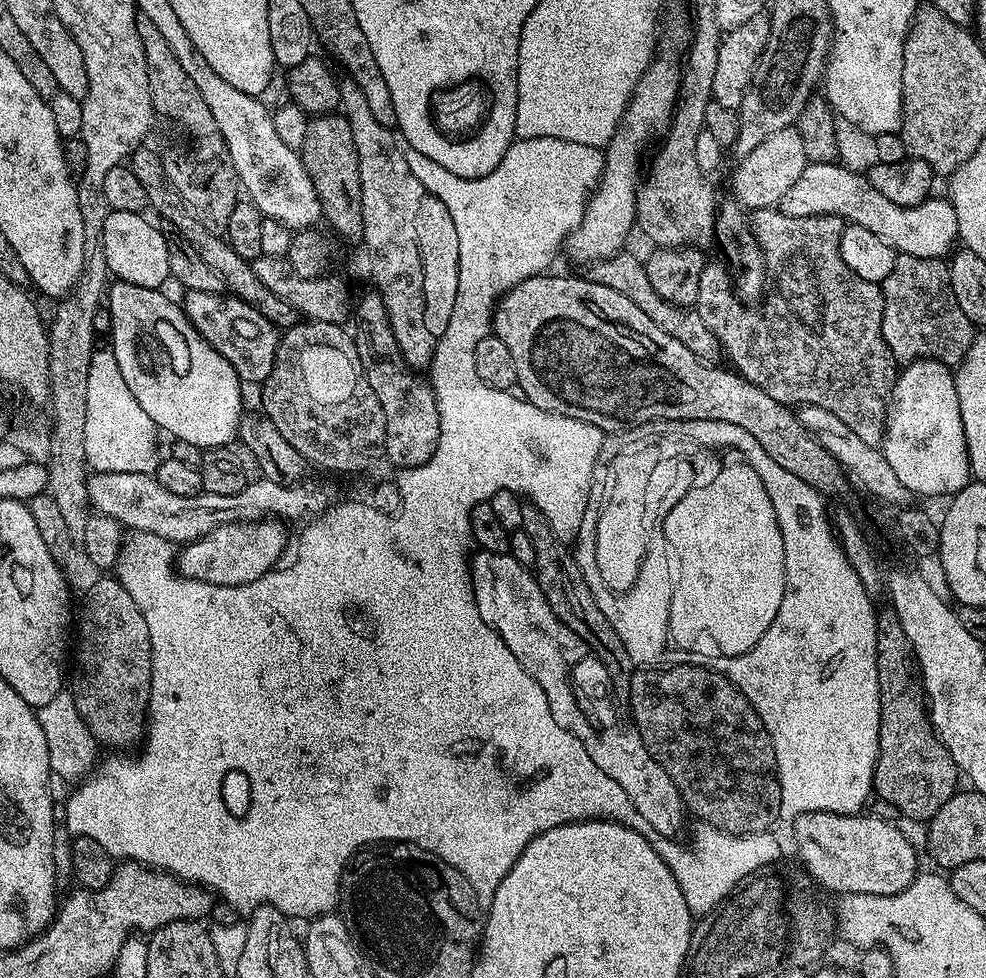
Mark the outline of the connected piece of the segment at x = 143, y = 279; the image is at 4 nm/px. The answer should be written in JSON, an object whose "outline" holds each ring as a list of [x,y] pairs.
{"outline":[[[109,211],[106,218],[106,226],[102,226],[102,250],[106,254],[106,266],[109,273],[116,280],[133,283],[136,286],[159,289],[161,286],[164,286],[164,283],[169,283],[170,280],[168,237],[163,231],[160,233],[146,217],[147,215],[141,213]]]}

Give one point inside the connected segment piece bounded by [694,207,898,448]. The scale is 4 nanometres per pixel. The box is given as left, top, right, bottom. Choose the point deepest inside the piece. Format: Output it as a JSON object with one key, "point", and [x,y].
{"point":[818,342]}

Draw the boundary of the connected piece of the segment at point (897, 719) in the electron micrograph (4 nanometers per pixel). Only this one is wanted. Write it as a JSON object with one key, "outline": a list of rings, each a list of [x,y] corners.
{"outline":[[[890,606],[881,607],[876,617],[876,657],[880,733],[872,790],[902,815],[928,822],[958,791],[956,780],[959,781],[961,775],[954,758],[950,758],[950,750],[942,746],[932,728],[916,655],[902,630],[902,622],[898,622],[898,614]]]}

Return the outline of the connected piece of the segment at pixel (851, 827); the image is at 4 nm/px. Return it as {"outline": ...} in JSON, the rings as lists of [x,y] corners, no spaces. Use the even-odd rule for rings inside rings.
{"outline":[[[807,812],[799,816],[791,825],[796,835],[796,852],[801,860],[799,863],[821,889],[829,888],[835,894],[898,894],[906,890],[906,886],[910,886],[918,874],[916,848],[908,841],[907,834],[895,828],[890,821],[880,816],[864,815]]]}

